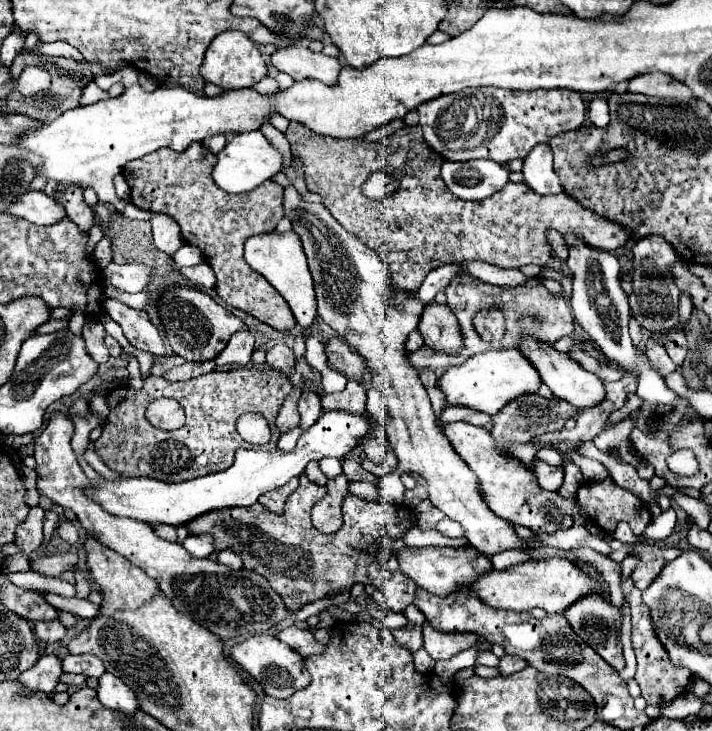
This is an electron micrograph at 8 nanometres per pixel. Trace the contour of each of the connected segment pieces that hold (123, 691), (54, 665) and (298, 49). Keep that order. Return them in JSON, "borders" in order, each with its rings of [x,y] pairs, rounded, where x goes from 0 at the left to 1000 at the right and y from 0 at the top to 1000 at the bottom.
{"borders":[[[[147,919],[142,927],[139,927],[139,936],[136,936],[136,949],[139,949],[139,958],[156,969],[156,971],[170,971],[170,974],[190,974],[195,966],[192,966],[192,955],[190,955],[190,947],[176,938],[170,930],[164,930],[159,922]]],[[[66,895],[66,897],[58,897],[49,911],[35,917],[35,922],[27,925],[27,933],[41,947],[72,949],[74,941],[83,936],[86,922],[88,922],[86,900],[80,900],[77,895]]],[[[409,60],[409,63],[389,66],[381,74],[381,85],[392,98],[400,98],[412,104],[414,109],[442,107],[462,118],[473,112],[473,101],[479,96],[479,85],[473,79],[442,74],[426,60]]]]}

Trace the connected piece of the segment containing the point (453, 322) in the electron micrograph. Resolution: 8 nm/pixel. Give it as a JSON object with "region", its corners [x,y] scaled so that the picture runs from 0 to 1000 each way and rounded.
{"region":[[[611,410],[597,416],[597,424],[591,427],[588,454],[594,457],[597,471],[611,479],[645,482],[650,473],[642,435],[628,416],[614,416]]]}

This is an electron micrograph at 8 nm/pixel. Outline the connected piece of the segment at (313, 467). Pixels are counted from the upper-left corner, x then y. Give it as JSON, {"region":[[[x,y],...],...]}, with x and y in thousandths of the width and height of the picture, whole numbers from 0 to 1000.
{"region":[[[434,632],[431,640],[428,640],[428,648],[431,648],[431,654],[434,654],[437,659],[442,659],[442,662],[448,662],[448,665],[456,665],[456,662],[459,662],[459,654],[456,654],[456,648],[448,643],[448,635],[445,635],[445,632]]]}

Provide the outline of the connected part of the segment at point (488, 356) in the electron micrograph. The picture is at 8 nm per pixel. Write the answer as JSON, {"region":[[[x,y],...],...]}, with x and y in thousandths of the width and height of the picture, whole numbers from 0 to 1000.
{"region":[[[723,476],[667,484],[645,501],[628,501],[619,517],[611,523],[611,528],[625,539],[625,555],[653,555],[687,569],[698,566],[698,561],[704,561],[709,550],[721,544],[729,544],[735,539],[754,539],[757,525],[760,517],[754,506]]]}

